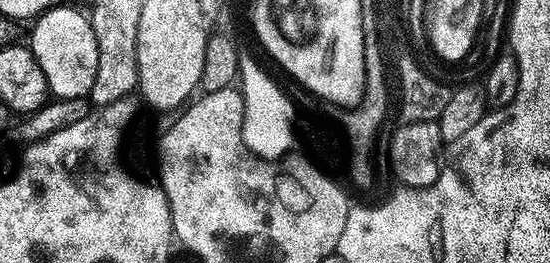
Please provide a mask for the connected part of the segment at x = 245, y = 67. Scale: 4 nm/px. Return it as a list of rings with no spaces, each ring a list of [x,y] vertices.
[[[246,51],[239,54],[237,81],[243,95],[243,142],[256,157],[262,157],[268,163],[278,162],[278,157],[291,145],[291,116],[295,109],[290,99],[271,82],[270,75]]]

